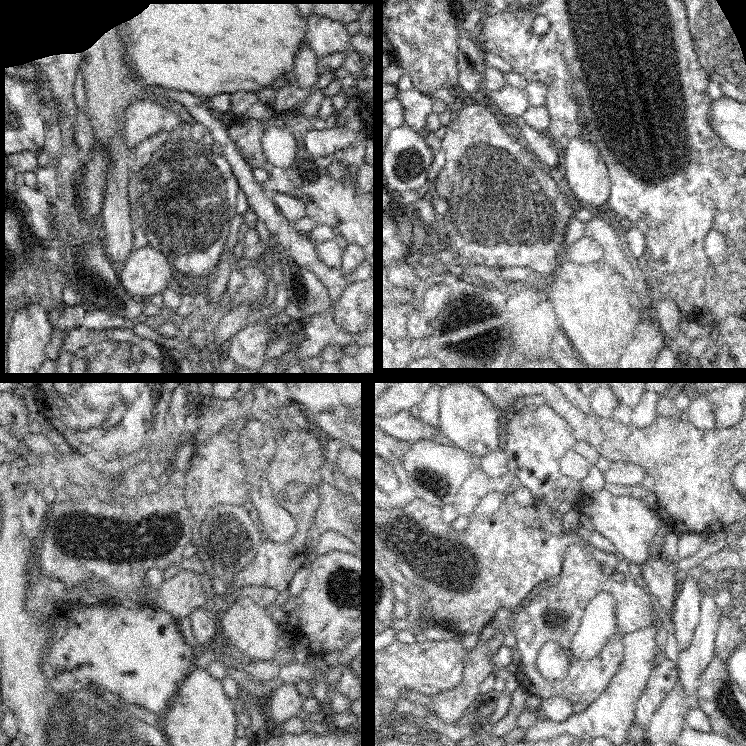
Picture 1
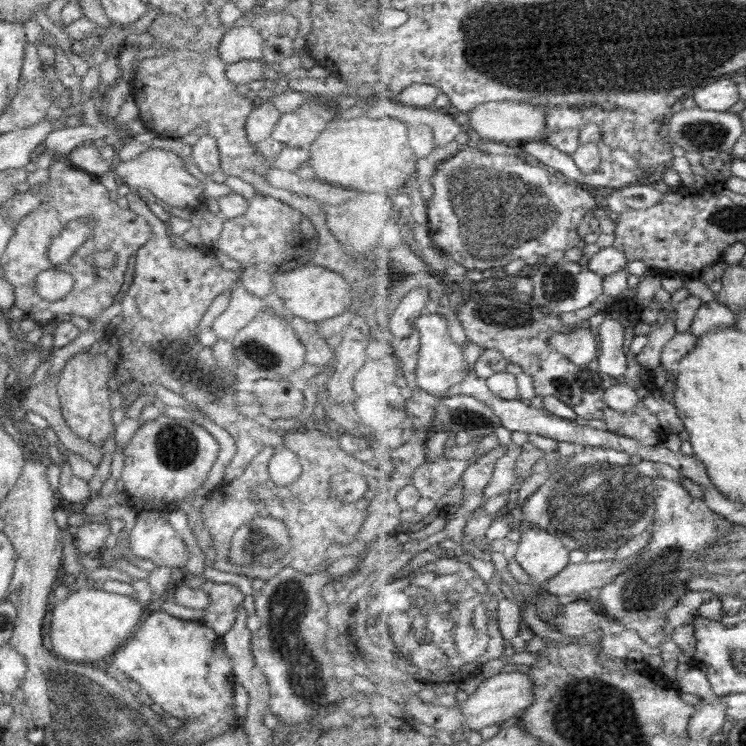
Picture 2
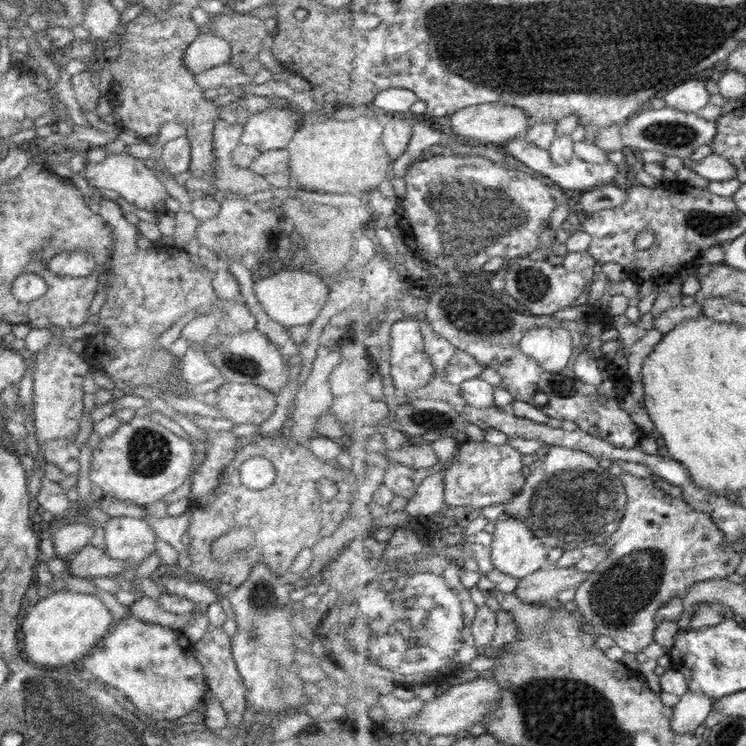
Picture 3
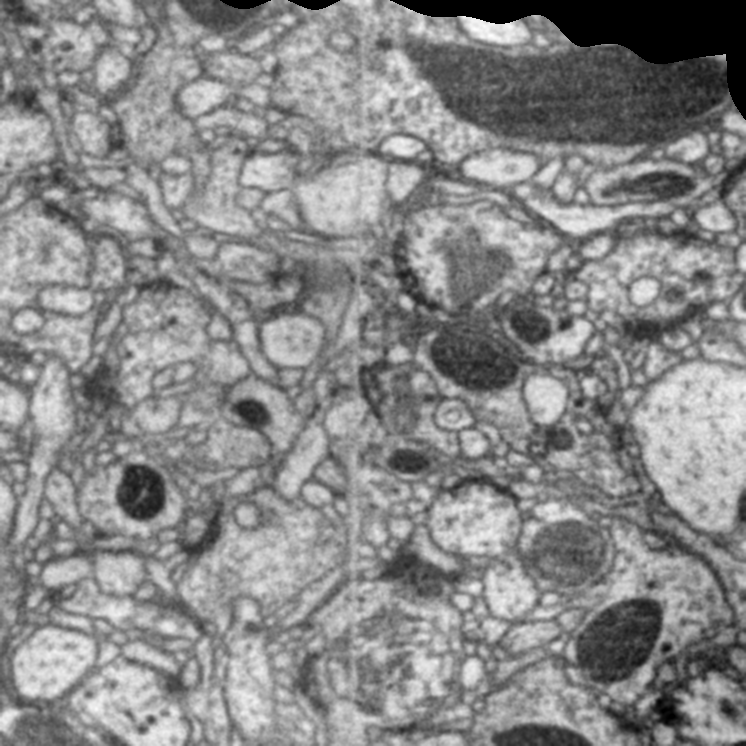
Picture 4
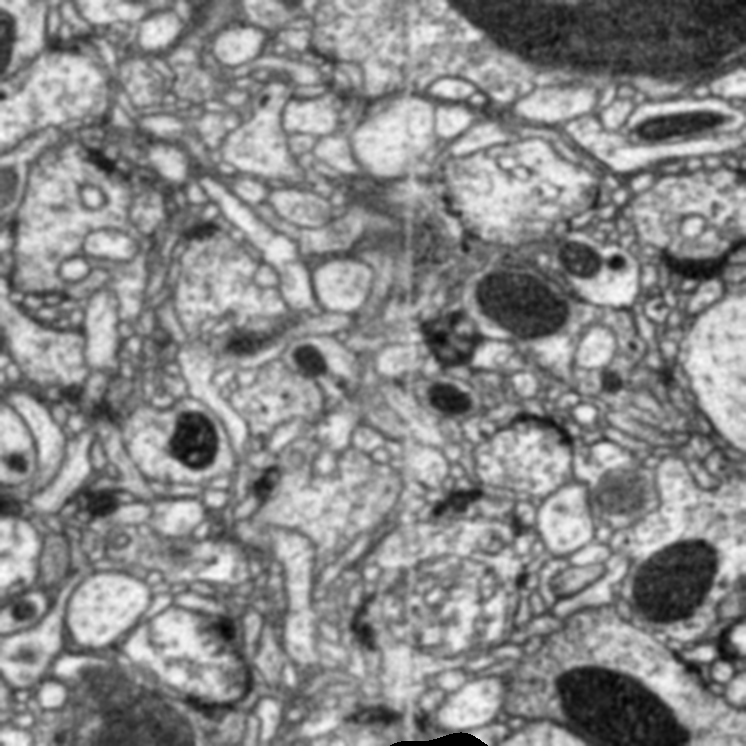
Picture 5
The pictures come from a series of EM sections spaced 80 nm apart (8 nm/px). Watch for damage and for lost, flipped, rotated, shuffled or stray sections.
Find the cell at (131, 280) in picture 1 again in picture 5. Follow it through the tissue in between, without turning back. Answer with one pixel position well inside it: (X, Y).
(565, 521)

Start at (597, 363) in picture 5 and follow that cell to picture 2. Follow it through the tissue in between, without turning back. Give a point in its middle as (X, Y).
(581, 347)

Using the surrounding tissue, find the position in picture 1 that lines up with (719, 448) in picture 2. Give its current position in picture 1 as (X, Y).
(202, 69)

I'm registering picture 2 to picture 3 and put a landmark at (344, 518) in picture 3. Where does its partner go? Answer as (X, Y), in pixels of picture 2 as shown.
(367, 514)

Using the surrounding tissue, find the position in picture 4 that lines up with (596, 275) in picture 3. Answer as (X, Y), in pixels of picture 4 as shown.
(596, 325)

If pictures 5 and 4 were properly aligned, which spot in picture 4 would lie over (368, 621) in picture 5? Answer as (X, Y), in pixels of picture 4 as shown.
(311, 677)

